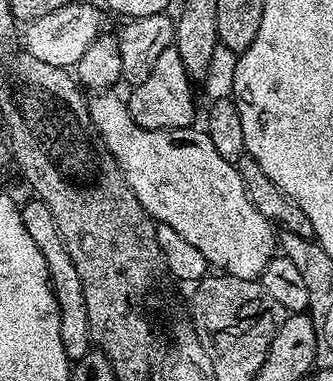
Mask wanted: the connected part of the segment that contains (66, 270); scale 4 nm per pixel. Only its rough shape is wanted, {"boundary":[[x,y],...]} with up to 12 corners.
{"boundary":[[20,204],[22,226],[46,258],[60,311],[62,350],[87,355],[92,339],[82,278],[50,214]]}

